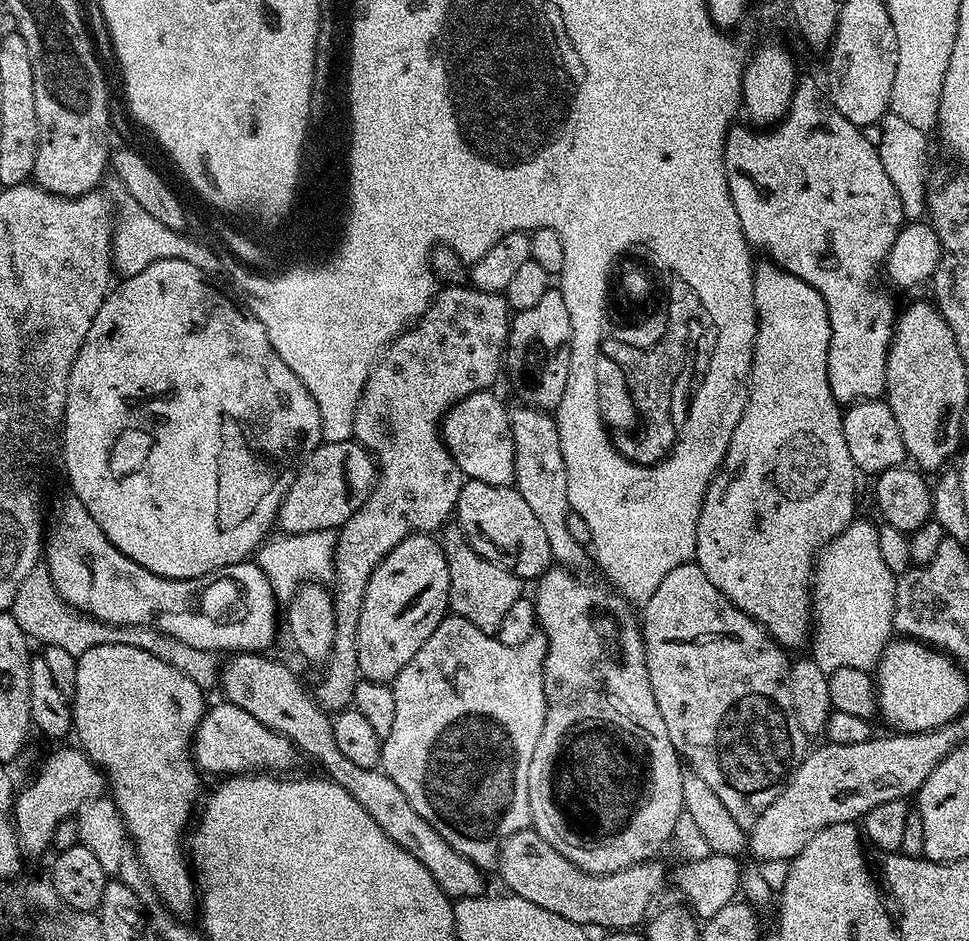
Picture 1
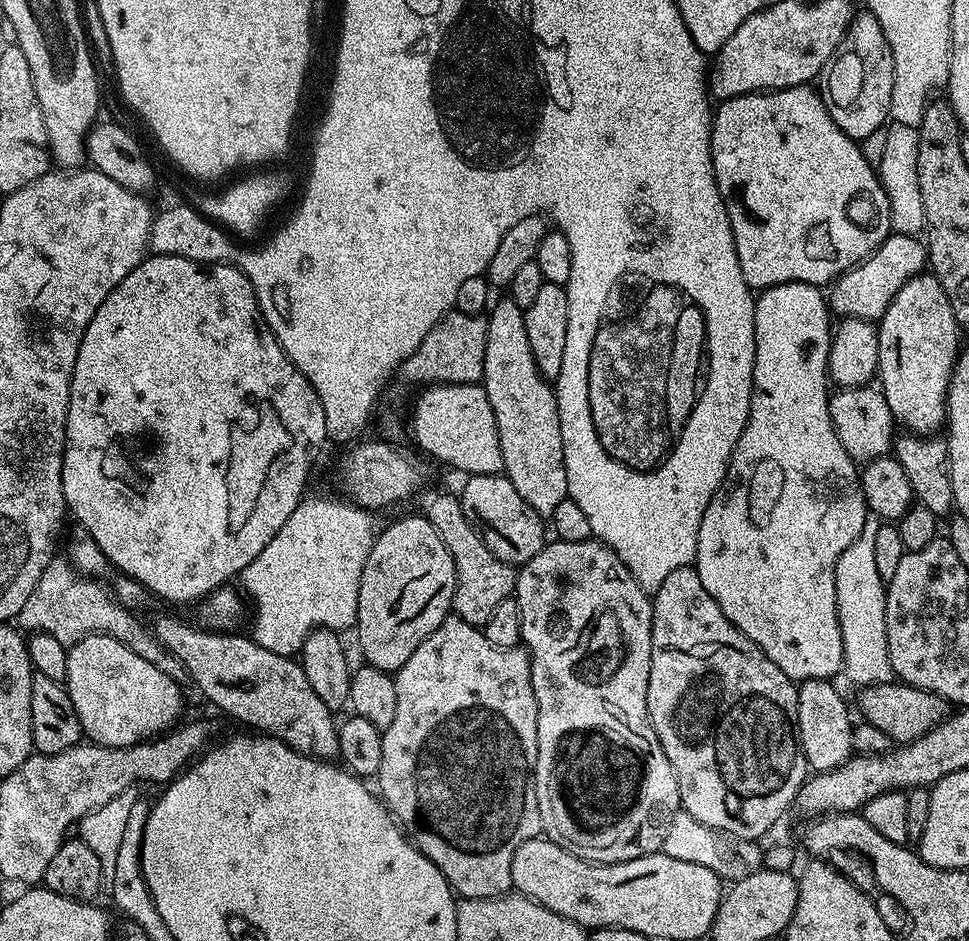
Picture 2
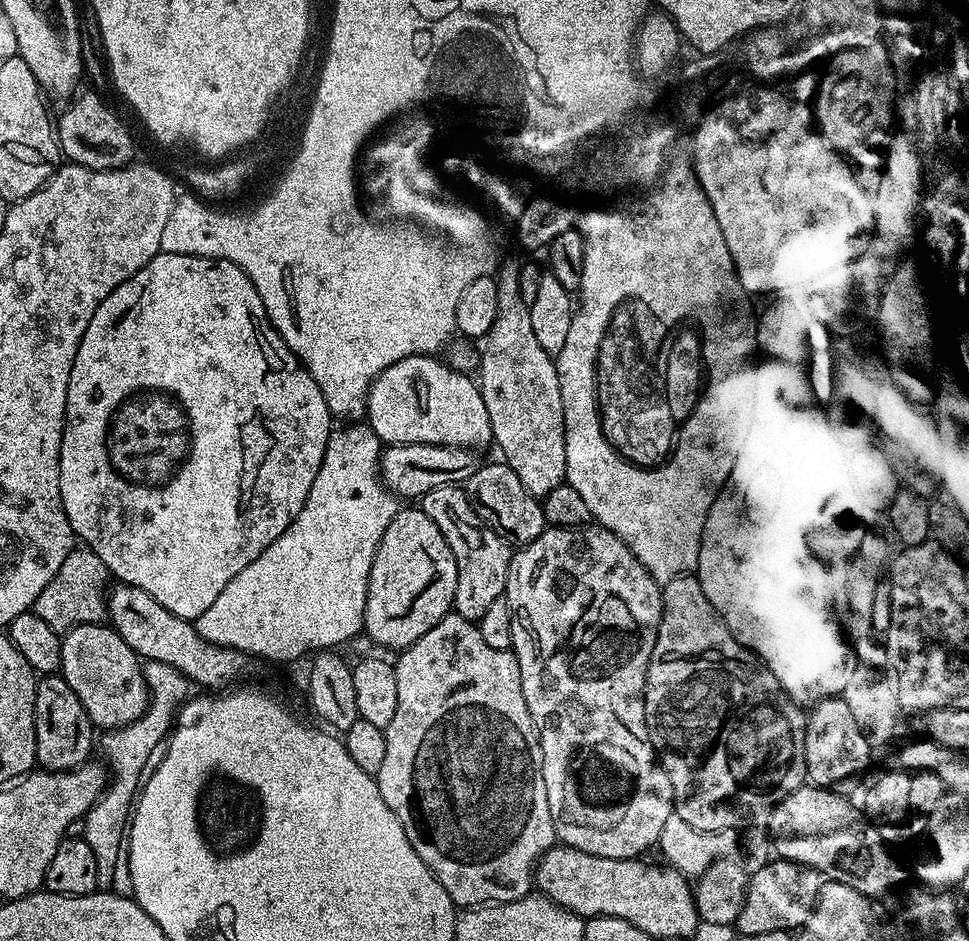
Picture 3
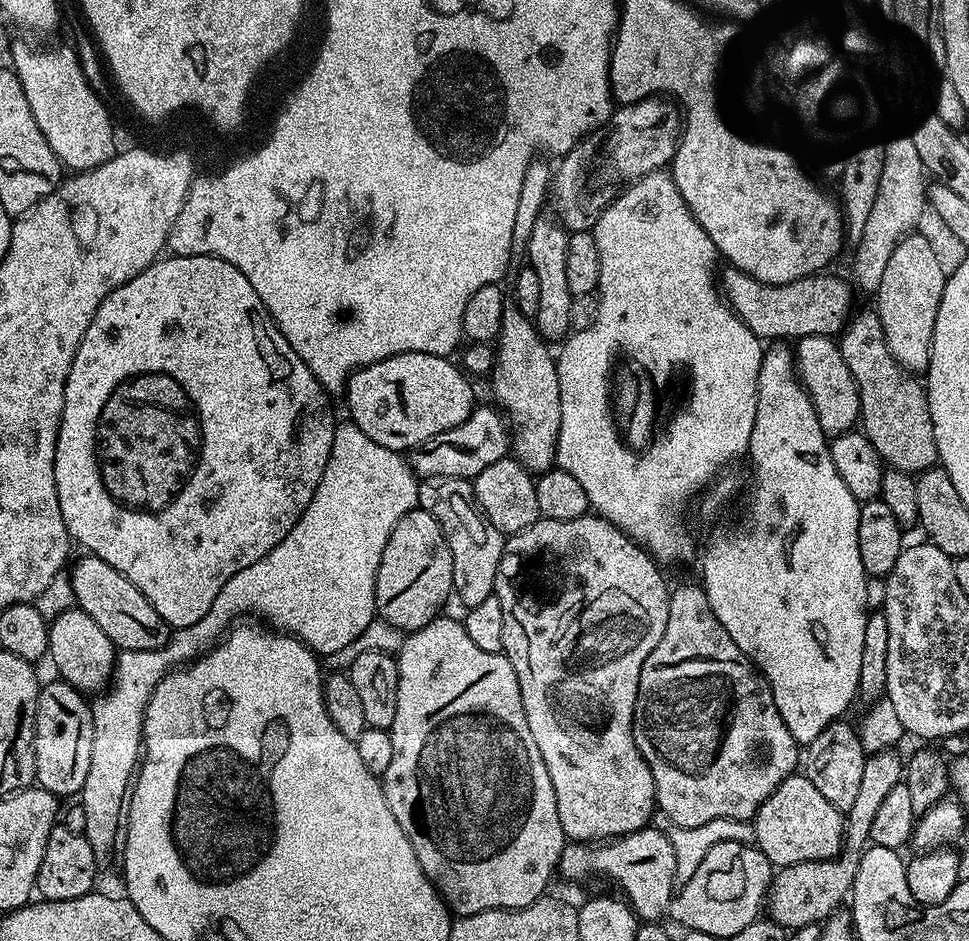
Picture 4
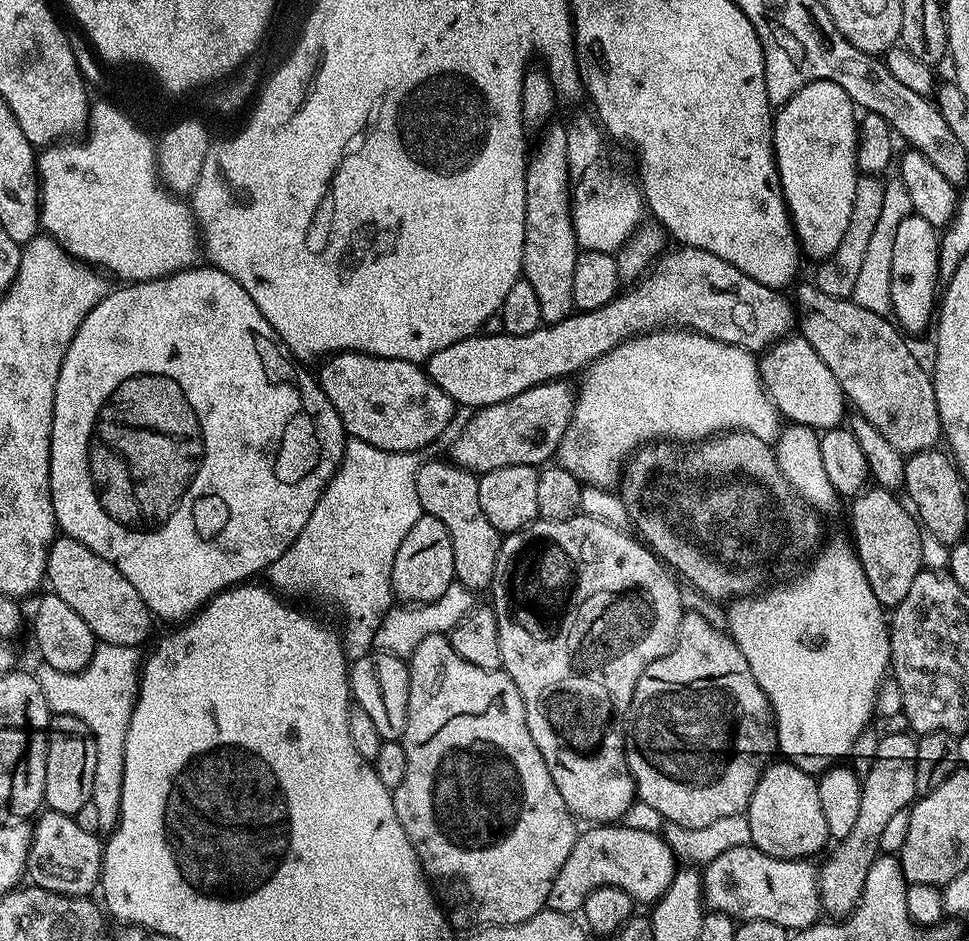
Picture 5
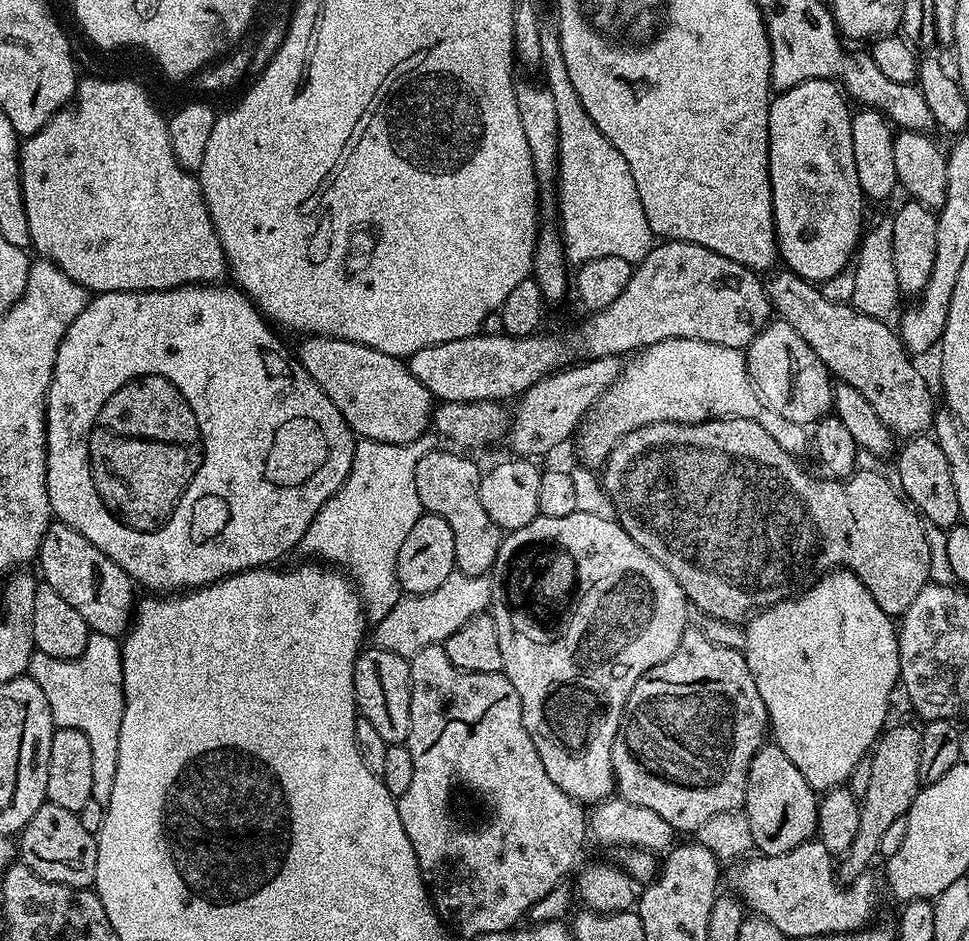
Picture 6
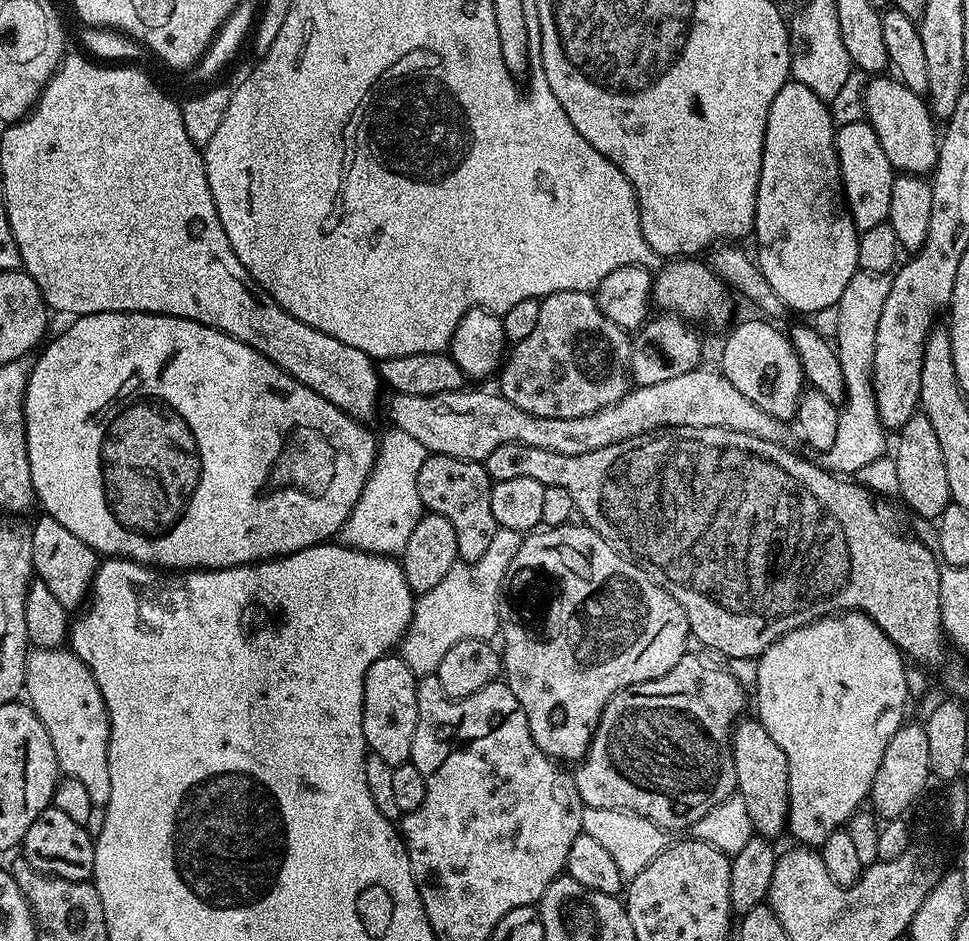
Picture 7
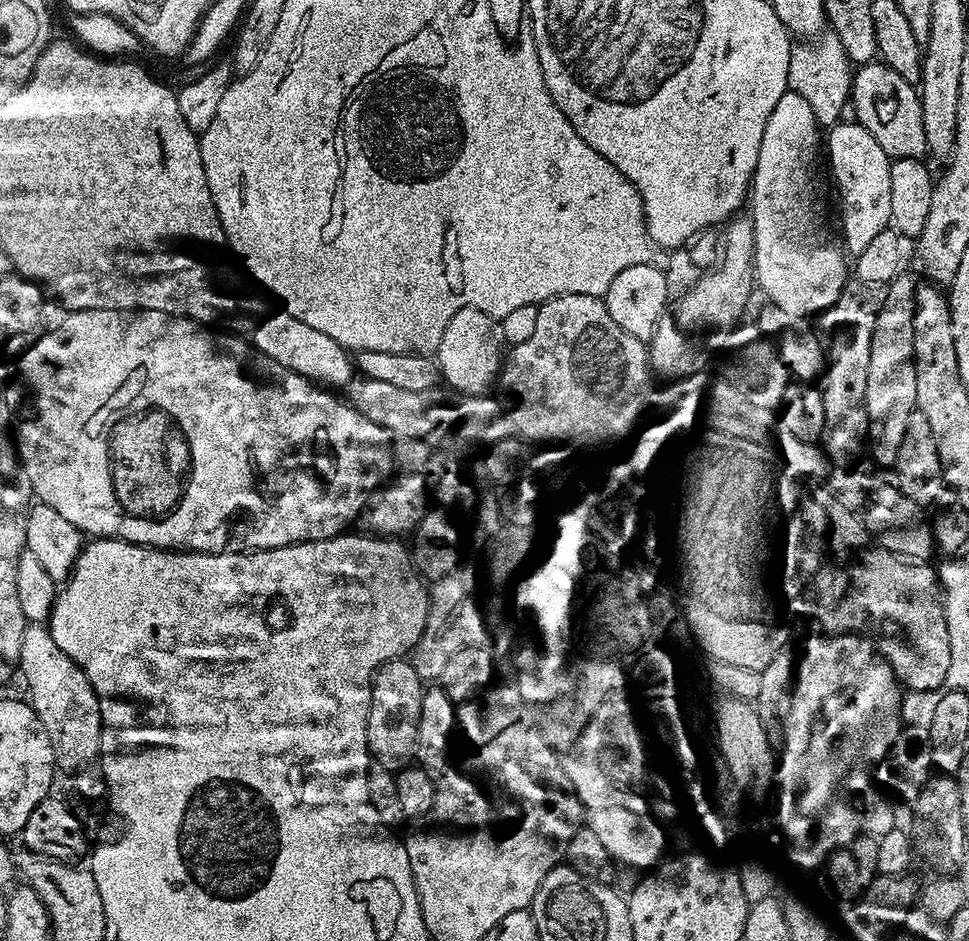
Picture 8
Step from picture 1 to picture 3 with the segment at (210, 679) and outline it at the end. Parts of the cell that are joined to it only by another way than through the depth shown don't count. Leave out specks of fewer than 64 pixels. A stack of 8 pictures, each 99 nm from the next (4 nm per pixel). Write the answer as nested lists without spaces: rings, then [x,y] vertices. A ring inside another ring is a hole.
[[[73,548],[49,585],[38,594],[32,611],[51,629],[61,634],[78,625],[101,623],[107,617],[106,592],[102,588],[109,578],[107,566],[96,554],[87,548]]]

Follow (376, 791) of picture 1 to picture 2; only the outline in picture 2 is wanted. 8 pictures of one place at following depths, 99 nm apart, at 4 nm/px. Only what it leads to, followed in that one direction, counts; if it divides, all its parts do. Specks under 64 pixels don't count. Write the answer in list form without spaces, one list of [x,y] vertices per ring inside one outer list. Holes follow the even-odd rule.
[[[160,616],[154,625],[154,633],[156,640],[172,652],[174,658],[178,660],[185,667],[188,672],[188,680],[191,683],[196,683],[196,688],[213,704],[216,708],[221,708],[228,716],[233,716],[236,720],[241,720],[244,724],[249,724],[249,729],[255,730],[257,733],[265,736],[272,736],[276,740],[282,741],[288,745],[289,748],[300,752],[303,756],[313,756],[315,760],[327,760],[329,762],[335,761],[340,755],[340,730],[338,727],[337,717],[326,706],[326,702],[322,702],[322,698],[318,698],[318,694],[314,694],[314,689],[310,686],[310,681],[306,678],[304,667],[300,664],[299,659],[291,656],[283,656],[282,654],[274,654],[274,650],[266,650],[262,646],[258,646],[258,642],[253,640],[251,635],[244,634],[244,636],[236,636],[240,634],[233,634],[228,630],[205,630],[203,627],[197,626],[195,623],[187,624],[184,620],[179,620],[176,616]]]

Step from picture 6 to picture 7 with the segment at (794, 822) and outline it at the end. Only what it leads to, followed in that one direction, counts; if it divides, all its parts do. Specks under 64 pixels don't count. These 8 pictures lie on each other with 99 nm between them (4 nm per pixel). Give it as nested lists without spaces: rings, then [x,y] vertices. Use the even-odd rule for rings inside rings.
[[[751,718],[735,727],[731,736],[734,766],[736,767],[736,792],[746,802],[746,813],[755,831],[765,838],[780,836],[789,827],[790,799],[788,785],[788,763],[786,754],[770,738],[759,719]]]

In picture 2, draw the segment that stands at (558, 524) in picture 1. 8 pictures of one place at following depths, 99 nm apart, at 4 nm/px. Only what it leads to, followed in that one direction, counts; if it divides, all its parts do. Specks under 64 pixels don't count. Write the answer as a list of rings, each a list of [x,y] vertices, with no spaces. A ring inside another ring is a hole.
[[[510,296],[491,305],[487,313],[486,359],[483,363],[481,383],[490,398],[494,410],[494,422],[498,426],[498,446],[502,446],[503,475],[522,494],[526,502],[541,518],[551,518],[558,502],[568,499],[566,482],[566,462],[562,454],[562,426],[558,422],[558,406],[553,385],[541,375],[530,350],[529,338],[526,335],[525,311],[517,306]]]

